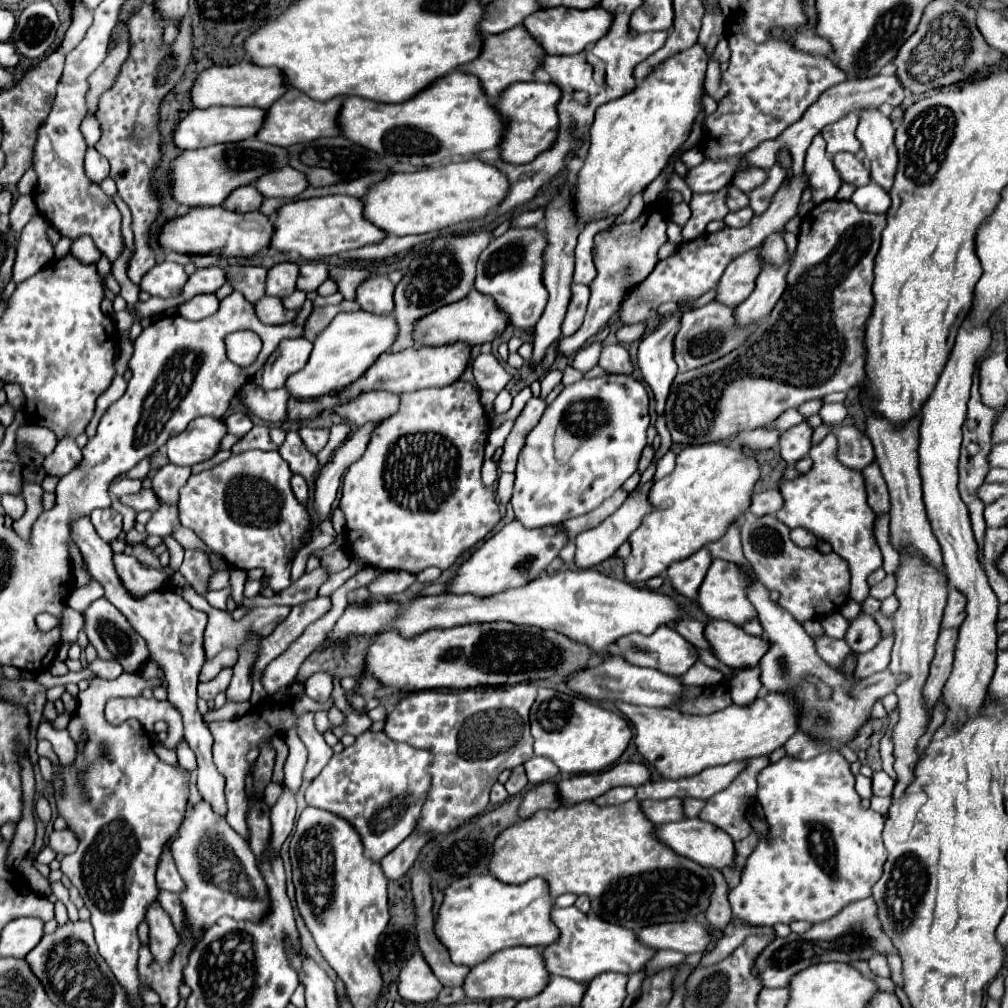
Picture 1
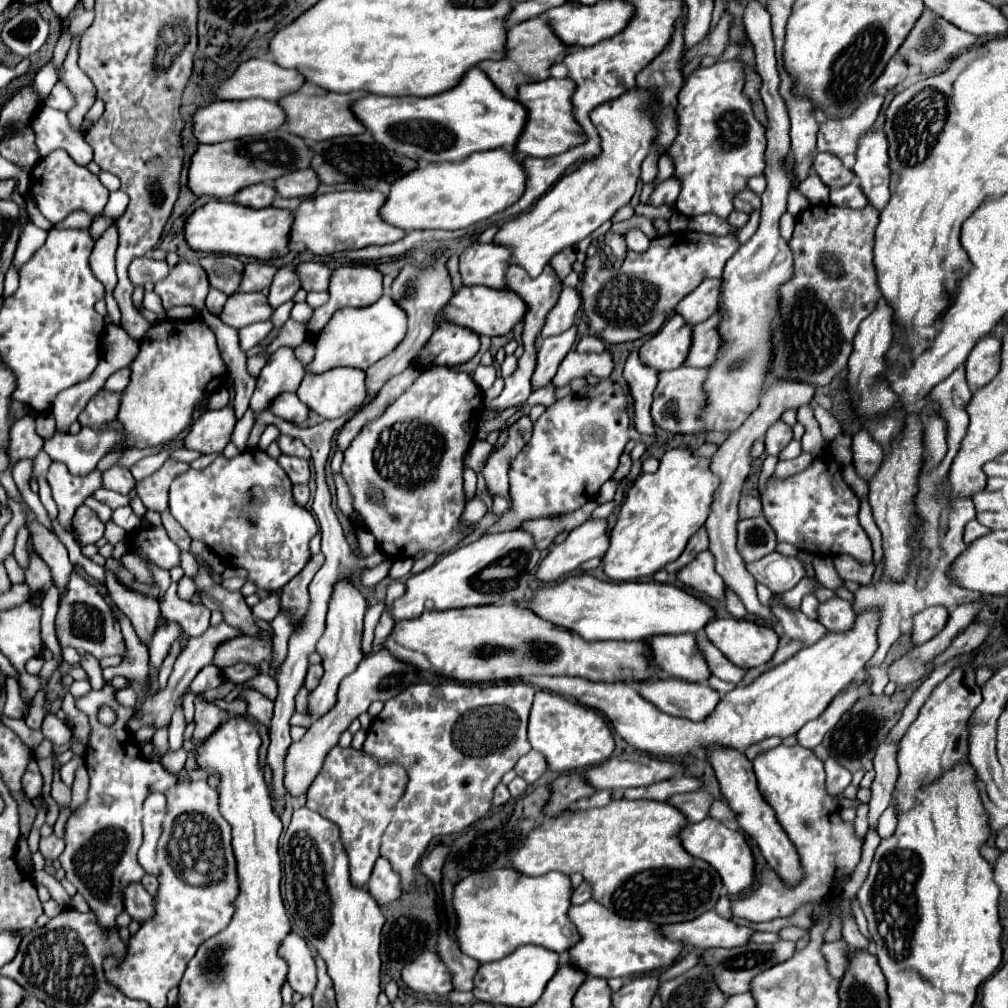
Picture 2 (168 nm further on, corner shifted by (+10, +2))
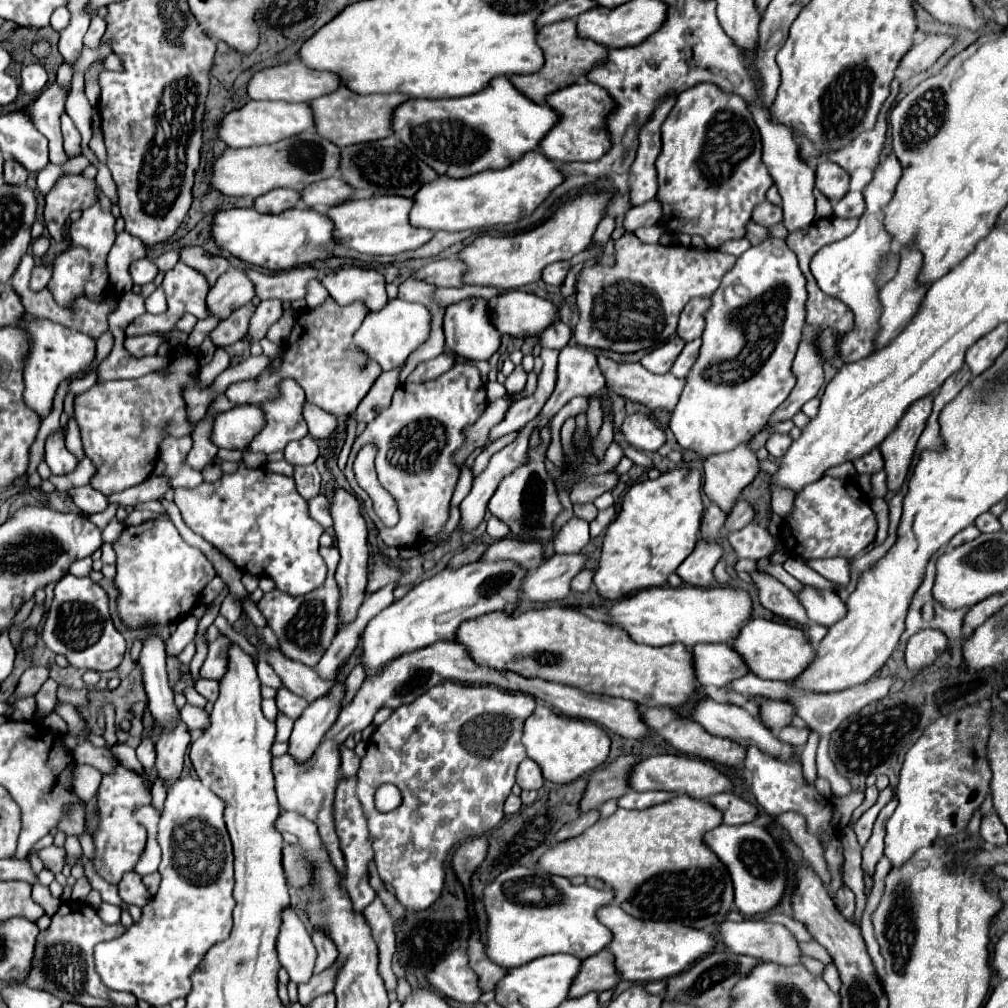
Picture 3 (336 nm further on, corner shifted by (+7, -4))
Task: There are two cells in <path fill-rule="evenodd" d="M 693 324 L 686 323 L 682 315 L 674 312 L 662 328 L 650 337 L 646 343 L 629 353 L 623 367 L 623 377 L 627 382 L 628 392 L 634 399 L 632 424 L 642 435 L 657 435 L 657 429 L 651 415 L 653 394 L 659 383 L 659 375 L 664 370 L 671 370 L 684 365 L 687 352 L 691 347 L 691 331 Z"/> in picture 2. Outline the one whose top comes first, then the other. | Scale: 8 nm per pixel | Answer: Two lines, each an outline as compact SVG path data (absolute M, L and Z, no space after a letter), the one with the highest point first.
M674 312L662 328L639 347L642 363L660 372L682 367L690 352L692 330L693 324L686 323L682 315Z
M639 348L629 353L623 367L623 377L627 382L628 392L634 399L632 424L642 435L657 435L651 406L660 373L658 369L642 363Z

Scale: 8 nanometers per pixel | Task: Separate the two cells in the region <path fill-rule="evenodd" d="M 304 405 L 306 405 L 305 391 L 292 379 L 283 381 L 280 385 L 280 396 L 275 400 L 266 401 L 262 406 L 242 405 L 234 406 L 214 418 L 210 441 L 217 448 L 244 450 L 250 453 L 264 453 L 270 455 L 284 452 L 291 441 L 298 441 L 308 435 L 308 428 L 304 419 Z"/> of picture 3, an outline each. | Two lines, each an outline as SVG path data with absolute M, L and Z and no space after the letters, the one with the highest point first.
M292 379L283 381L280 385L280 396L275 400L262 403L266 417L265 427L254 437L253 441L249 442L245 449L250 453L270 455L276 452L284 452L288 443L306 437L308 428L304 419L304 405L306 405L306 393L301 386Z
M234 406L214 418L210 441L217 448L244 450L263 430L265 424L262 406Z

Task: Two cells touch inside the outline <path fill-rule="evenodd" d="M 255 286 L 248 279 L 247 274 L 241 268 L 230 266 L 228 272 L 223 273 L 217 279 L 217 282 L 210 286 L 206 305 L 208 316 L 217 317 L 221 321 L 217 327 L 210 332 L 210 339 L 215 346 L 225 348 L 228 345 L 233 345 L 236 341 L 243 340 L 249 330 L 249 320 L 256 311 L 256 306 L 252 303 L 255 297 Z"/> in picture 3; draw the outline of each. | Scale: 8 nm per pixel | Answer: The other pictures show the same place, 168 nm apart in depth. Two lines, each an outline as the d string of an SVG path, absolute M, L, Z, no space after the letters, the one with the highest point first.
M231 265L228 272L220 275L217 282L213 284L213 286L210 286L206 298L208 316L217 317L219 321L223 321L224 319L227 319L235 309L238 309L238 307L252 302L252 299L255 296L255 286L253 285L253 282L248 279L244 270L241 268L237 269Z
M246 303L235 309L227 319L221 321L210 332L210 339L215 346L225 348L236 341L243 340L249 330L249 320L256 311L254 303Z

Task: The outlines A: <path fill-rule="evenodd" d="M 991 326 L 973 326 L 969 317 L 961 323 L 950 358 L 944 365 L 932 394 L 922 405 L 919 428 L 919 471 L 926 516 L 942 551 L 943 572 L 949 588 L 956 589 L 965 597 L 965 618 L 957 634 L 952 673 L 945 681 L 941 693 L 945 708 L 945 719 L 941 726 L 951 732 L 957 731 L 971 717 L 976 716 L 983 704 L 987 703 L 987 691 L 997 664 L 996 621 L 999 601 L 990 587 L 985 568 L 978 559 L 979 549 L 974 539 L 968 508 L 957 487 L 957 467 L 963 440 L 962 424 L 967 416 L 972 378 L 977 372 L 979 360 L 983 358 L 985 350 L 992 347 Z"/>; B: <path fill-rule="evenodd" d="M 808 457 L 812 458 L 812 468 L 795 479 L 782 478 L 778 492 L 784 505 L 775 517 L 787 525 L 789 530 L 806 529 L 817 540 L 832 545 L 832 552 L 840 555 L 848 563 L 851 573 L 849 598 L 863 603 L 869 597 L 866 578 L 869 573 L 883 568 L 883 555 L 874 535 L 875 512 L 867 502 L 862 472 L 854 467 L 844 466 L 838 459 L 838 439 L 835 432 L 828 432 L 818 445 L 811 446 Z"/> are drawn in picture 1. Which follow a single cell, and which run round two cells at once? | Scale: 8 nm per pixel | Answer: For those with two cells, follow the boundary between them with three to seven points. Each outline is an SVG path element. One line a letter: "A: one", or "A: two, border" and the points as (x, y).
A: one
B: one

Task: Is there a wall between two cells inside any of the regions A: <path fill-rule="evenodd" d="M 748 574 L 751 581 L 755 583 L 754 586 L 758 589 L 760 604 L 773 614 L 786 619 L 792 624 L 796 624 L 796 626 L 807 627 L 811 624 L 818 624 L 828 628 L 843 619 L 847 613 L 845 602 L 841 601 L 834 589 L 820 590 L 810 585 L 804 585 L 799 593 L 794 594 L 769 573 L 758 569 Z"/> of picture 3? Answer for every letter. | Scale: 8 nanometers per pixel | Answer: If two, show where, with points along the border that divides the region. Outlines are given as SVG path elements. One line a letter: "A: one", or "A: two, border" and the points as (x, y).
A: two, border (796, 594), (798, 602), (803, 607), (807, 619), (811, 623)

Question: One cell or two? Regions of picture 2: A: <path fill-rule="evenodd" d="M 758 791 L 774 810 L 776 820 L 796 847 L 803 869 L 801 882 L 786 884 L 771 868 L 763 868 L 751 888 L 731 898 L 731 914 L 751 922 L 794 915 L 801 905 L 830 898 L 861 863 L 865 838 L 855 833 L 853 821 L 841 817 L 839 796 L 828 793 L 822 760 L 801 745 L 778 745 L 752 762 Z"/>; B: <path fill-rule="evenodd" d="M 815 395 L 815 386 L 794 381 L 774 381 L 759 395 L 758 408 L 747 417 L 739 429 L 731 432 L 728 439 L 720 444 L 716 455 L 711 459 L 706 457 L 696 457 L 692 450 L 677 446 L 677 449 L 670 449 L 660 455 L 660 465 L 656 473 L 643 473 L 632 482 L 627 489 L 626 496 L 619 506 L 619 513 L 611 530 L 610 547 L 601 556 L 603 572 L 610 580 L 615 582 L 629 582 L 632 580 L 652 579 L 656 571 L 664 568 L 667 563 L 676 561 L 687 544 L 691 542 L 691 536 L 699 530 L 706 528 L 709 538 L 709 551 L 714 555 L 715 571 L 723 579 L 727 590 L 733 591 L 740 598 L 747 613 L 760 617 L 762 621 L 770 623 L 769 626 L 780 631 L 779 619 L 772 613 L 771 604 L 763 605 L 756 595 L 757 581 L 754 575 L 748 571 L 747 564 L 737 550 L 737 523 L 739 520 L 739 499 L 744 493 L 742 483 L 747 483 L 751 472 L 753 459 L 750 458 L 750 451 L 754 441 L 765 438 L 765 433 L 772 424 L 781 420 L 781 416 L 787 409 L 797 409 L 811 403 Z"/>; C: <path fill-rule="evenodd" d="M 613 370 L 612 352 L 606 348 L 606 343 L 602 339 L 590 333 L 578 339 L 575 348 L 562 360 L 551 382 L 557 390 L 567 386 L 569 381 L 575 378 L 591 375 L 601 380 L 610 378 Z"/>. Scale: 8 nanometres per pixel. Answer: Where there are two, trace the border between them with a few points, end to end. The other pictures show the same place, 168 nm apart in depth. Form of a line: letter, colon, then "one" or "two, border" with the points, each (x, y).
A: one
B: two, border (711, 459), (709, 468), (718, 477), (718, 486), (713, 494), (710, 510), (703, 526)
C: two, border (605, 346), (599, 352), (583, 352), (574, 349)

